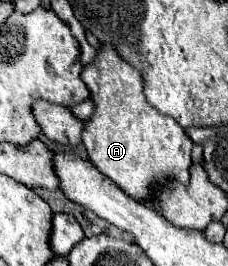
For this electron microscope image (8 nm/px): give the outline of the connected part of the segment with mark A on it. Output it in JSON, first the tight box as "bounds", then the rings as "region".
{"bounds":[82,44,192,200],"region":[[[100,44],[94,60],[84,66],[82,82],[90,88],[96,102],[94,116],[86,122],[82,142],[92,164],[114,180],[128,196],[148,200],[152,186],[164,178],[176,178],[188,184],[192,142],[186,130],[170,116],[160,114],[144,96],[144,78],[126,64],[112,44]]]}

